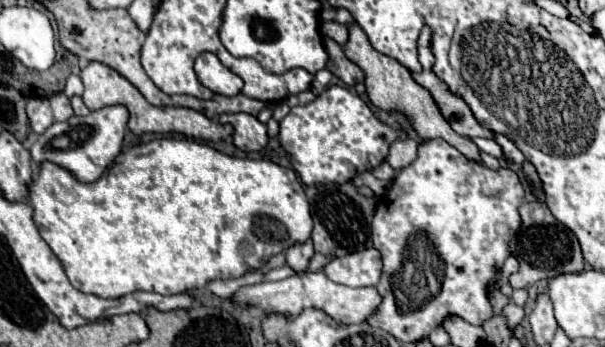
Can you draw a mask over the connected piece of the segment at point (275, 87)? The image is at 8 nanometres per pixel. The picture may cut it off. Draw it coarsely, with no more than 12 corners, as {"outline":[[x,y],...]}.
{"outline":[[233,56],[245,94],[281,102],[309,90],[313,74],[269,74],[253,58]]}

